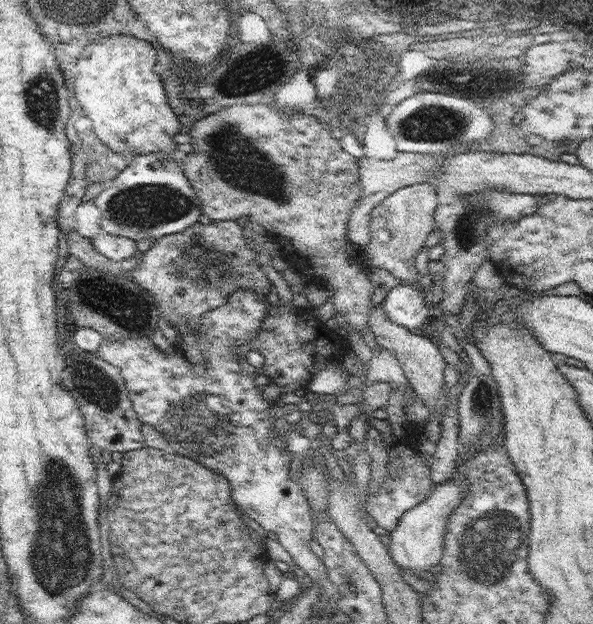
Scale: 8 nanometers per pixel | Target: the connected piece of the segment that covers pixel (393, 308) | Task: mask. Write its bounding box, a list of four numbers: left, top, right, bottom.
[381,284,435,330]

